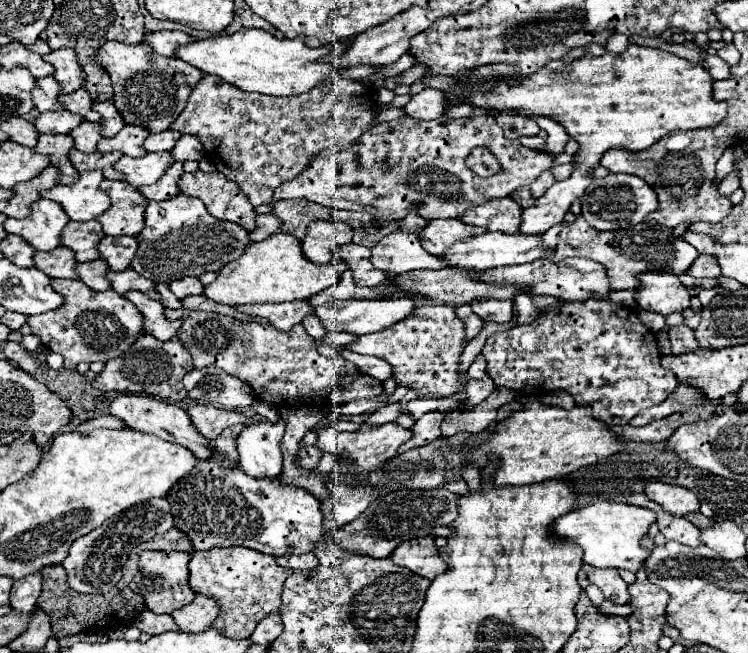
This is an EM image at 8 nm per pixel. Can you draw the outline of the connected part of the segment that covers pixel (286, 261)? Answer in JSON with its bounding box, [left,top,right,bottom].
[204,232,346,306]

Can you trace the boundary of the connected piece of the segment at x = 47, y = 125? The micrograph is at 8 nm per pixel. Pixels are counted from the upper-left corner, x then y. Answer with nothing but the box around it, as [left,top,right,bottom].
[34,110,82,134]

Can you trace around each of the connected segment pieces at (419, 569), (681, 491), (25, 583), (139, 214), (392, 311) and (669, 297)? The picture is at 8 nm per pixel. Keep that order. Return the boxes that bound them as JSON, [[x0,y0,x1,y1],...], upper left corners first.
[[392,536,446,580],[644,482,700,516],[10,572,42,614],[96,180,148,236],[314,298,414,334],[636,272,690,316]]

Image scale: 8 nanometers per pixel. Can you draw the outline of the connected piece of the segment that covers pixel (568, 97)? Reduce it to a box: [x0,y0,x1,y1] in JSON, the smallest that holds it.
[444,44,726,166]

